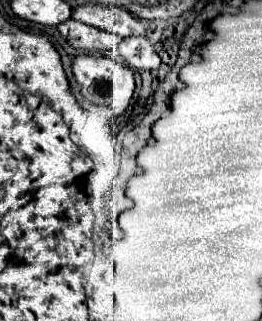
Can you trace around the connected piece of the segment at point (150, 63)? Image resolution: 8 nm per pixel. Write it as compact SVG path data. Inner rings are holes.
M144 36L136 38L124 38L118 44L118 54L126 60L128 66L138 68L138 70L150 70L156 72L160 66L160 58L154 50L154 46L148 42Z

